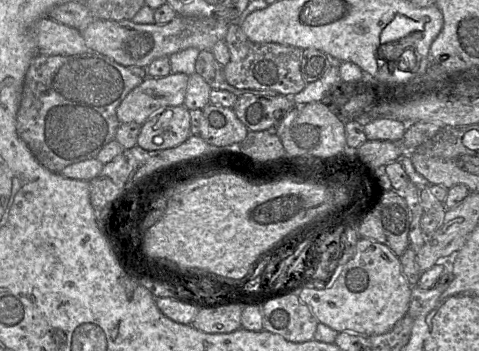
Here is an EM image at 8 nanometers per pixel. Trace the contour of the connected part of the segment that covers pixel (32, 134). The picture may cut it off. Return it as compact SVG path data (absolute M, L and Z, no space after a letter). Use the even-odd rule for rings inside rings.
M93 50L75 55L42 55L37 54L31 61L26 72L21 101L16 117L16 130L19 137L25 142L38 162L50 171L60 173L62 169L73 163L96 158L99 151L112 140L115 140L116 131L120 122L116 115L116 109L126 95L138 86L147 77L147 69L137 66L122 66L109 57Z

